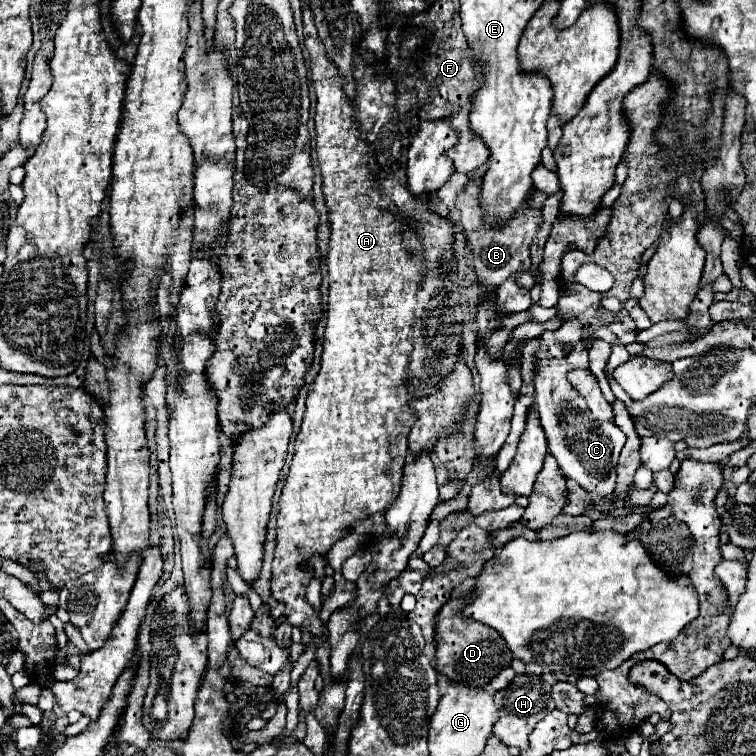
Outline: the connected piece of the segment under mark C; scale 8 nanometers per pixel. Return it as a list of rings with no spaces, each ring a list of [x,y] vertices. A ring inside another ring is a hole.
[[[600,328],[595,332],[591,340],[581,339],[567,356],[556,359],[549,352],[547,346],[541,344],[541,352],[539,352],[539,364],[537,364],[537,376],[535,376],[535,404],[537,404],[537,412],[541,418],[541,426],[547,434],[547,442],[549,442],[549,452],[557,458],[559,468],[563,470],[563,476],[575,480],[583,490],[587,492],[595,492],[599,496],[609,496],[615,488],[615,466],[619,460],[619,452],[625,444],[625,434],[615,426],[615,424],[595,424],[595,420],[591,418],[591,412],[587,412],[587,404],[583,400],[583,396],[579,396],[571,384],[567,382],[567,372],[573,368],[588,367],[588,351],[592,347],[593,341],[603,339],[609,344],[616,342],[616,335],[608,328]]]

